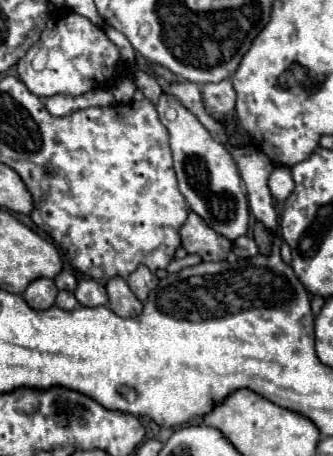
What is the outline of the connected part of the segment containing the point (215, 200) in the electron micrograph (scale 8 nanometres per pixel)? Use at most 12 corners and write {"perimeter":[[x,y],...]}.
{"perimeter":[[175,98],[169,130],[179,190],[205,224],[243,236],[249,202],[233,156]]}

